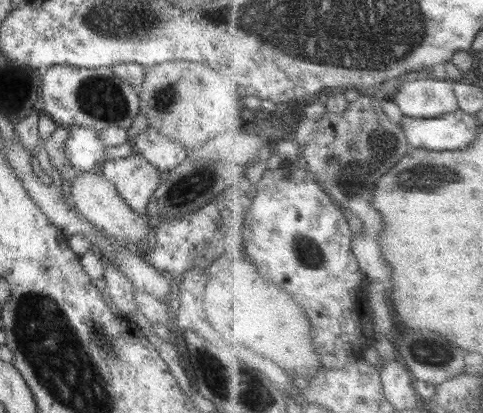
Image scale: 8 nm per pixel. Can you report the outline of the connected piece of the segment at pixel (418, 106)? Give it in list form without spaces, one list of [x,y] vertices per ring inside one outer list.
[[[448,79],[406,81],[392,98],[404,115],[437,119],[461,109],[455,83]]]

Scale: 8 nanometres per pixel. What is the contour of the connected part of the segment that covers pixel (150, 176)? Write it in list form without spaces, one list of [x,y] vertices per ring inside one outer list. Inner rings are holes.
[[[134,153],[125,158],[106,160],[98,169],[108,182],[113,182],[120,198],[134,212],[145,214],[148,201],[161,181],[156,168]]]

